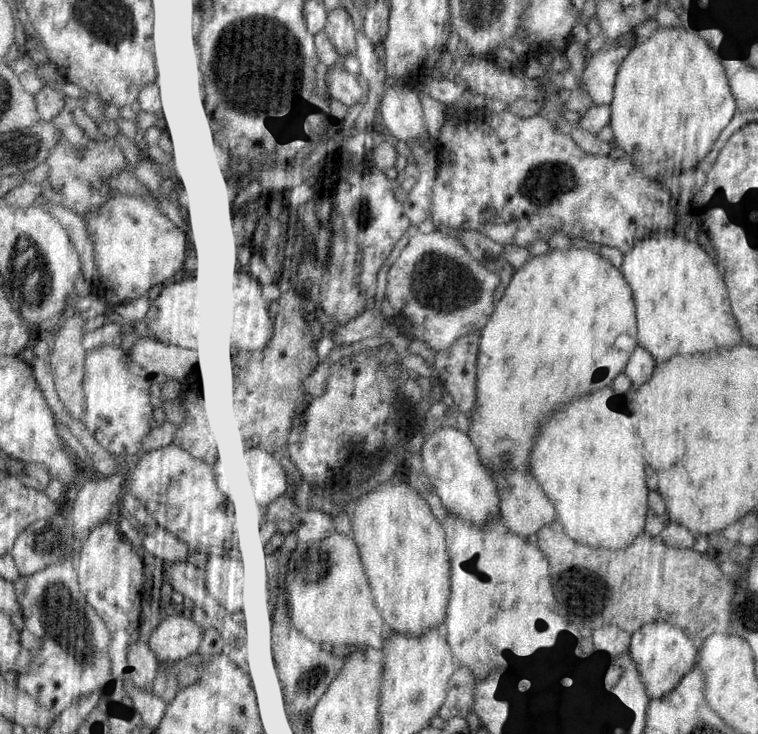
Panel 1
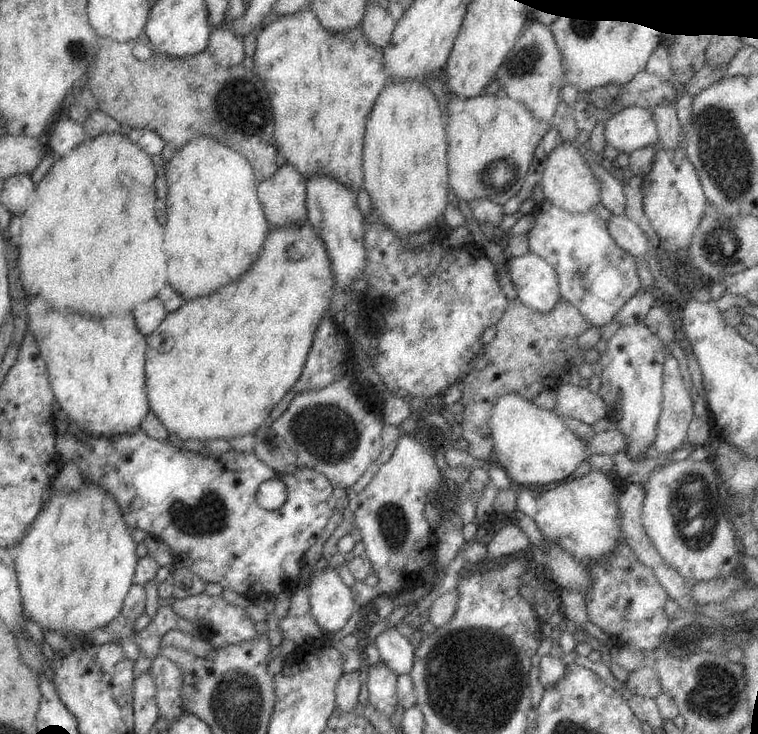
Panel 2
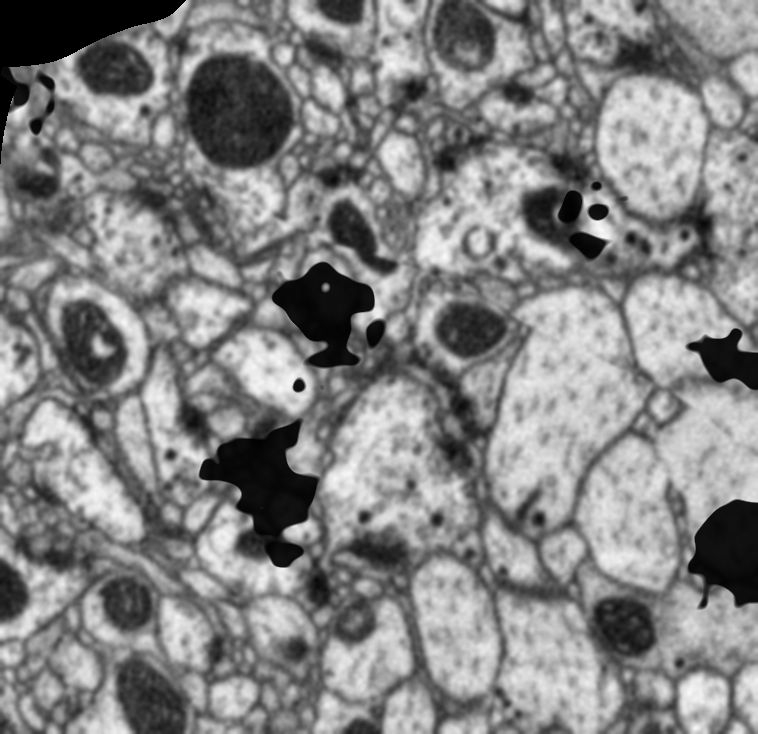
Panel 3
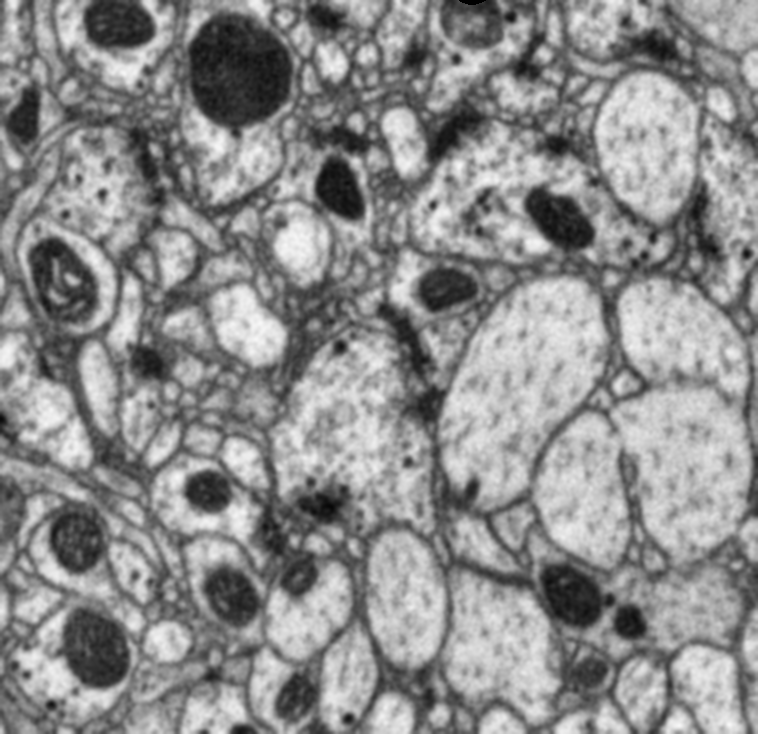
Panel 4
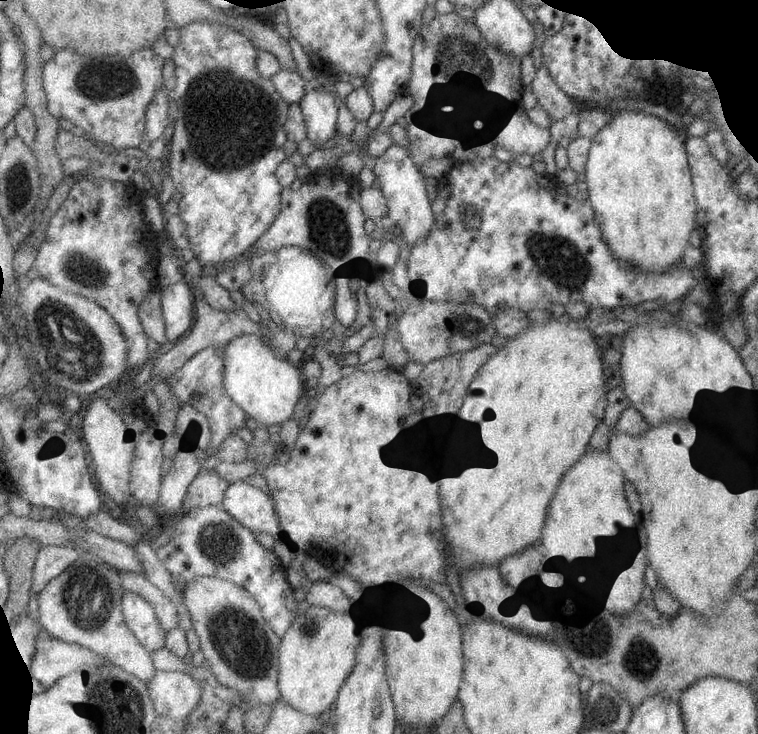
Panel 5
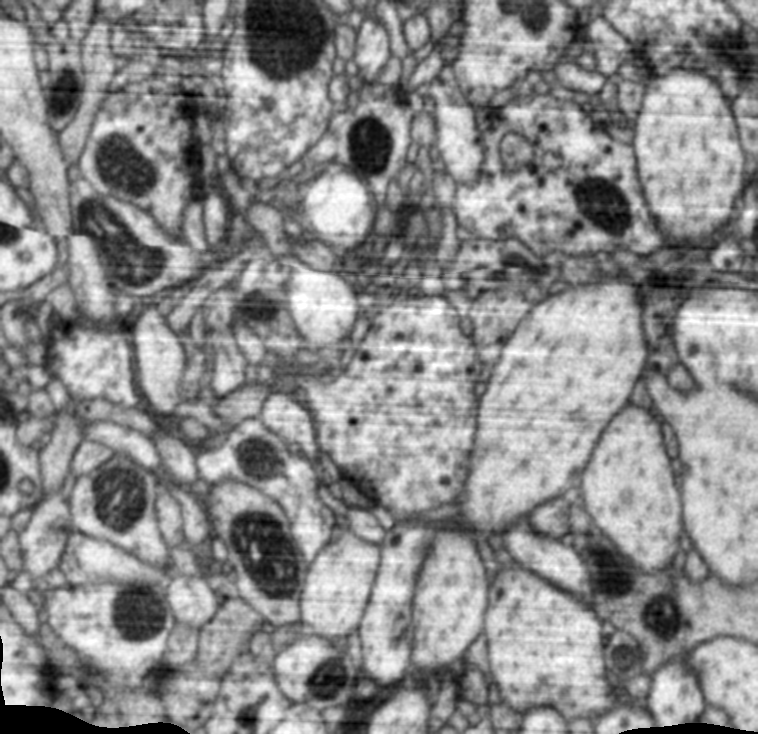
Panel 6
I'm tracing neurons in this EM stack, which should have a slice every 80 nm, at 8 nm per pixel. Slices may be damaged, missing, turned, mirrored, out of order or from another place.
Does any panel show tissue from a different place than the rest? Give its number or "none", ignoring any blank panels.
none

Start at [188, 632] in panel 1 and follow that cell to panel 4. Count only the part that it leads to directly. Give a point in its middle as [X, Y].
[166, 642]

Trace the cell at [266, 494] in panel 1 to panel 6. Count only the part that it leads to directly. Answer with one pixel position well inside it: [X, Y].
[282, 414]

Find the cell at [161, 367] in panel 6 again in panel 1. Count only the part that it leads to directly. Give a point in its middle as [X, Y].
[68, 359]

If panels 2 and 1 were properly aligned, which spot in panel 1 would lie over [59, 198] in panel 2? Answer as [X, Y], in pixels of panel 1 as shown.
[753, 469]

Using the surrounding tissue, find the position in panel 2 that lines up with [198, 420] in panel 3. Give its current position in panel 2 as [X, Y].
[606, 406]

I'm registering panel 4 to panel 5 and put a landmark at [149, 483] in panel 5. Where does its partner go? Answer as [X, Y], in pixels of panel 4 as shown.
[144, 430]

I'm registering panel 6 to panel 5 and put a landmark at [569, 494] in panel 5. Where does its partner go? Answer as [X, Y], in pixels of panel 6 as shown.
[607, 438]

